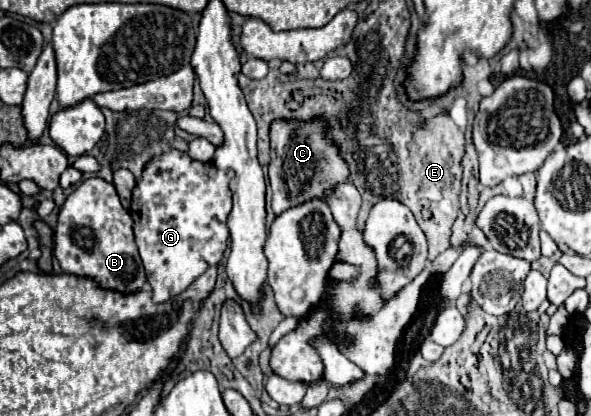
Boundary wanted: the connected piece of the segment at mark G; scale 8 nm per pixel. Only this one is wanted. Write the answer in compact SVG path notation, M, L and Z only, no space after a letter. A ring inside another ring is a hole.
M178 149L162 153L146 165L144 175L136 183L132 195L130 215L134 219L134 235L140 249L140 257L144 261L146 279L152 287L154 303L174 299L184 289L188 289L210 265L220 263L228 239L226 217L232 209L232 193L228 187L230 179L232 171L220 171L212 163L192 161L188 153L180 153Z

